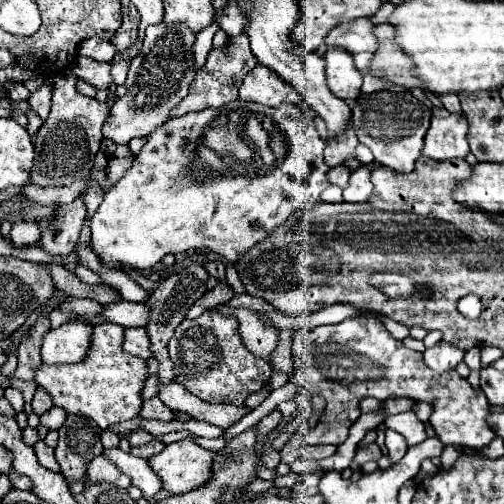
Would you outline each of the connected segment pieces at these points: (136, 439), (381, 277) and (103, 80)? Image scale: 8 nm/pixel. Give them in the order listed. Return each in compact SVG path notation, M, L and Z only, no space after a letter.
M134 431L127 434L127 439L131 447L138 447L154 440L154 436L147 431Z
M378 273L370 279L370 285L380 287L386 295L390 297L406 297L414 293L414 281L402 275L392 275L392 273Z
M78 57L72 71L78 79L90 83L96 89L108 89L112 83L110 63L98 63L90 57Z

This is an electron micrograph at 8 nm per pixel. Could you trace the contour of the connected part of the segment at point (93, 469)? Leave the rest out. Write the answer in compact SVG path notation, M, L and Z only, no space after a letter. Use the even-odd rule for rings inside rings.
M96 457L90 461L88 469L86 469L86 481L90 483L112 483L120 489L126 489L130 485L130 479L124 473L118 473L118 469L114 469L114 465L110 465L110 461L104 461L104 457Z

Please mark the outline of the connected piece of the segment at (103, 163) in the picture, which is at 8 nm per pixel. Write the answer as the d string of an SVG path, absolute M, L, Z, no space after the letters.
M104 139L92 169L96 183L104 189L110 189L110 185L114 185L114 181L118 181L130 169L132 159L134 157L126 145L116 145L114 141Z

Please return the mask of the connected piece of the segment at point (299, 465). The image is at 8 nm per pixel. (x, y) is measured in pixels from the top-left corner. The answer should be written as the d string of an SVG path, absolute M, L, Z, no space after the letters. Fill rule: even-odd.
M296 459L292 463L292 471L298 475L308 475L308 473L322 473L324 469L318 465L316 459Z

